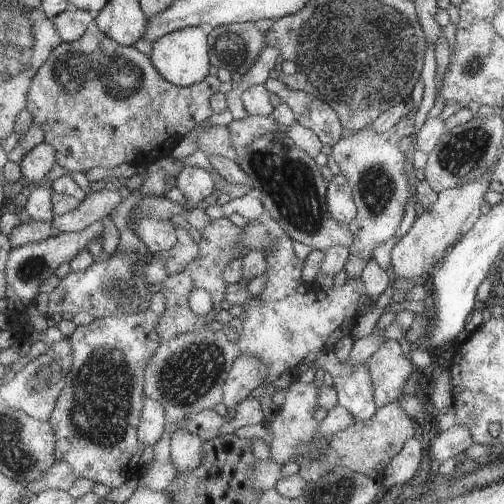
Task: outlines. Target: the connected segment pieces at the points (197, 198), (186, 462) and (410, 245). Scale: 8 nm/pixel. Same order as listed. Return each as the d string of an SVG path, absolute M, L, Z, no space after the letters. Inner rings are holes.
M185 167L173 181L186 198L186 206L194 208L198 203L215 192L215 178L204 168Z
M186 429L175 430L171 436L171 454L177 471L195 470L203 465L203 459L206 457L204 444L198 435Z
M481 178L438 193L438 200L428 206L422 216L417 217L408 234L392 248L391 266L396 277L406 278L416 284L426 274L431 275L447 252L479 221L482 216L480 208L486 192L490 190L489 185L487 179Z

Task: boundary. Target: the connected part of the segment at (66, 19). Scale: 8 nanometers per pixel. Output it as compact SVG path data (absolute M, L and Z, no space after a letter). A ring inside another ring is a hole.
M68 8L54 19L56 31L62 36L63 43L79 40L87 31L94 28L94 16L88 10Z

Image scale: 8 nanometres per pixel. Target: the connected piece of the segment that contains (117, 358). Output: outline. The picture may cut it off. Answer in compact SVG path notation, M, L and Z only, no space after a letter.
M154 292L151 302L149 303L149 308L146 311L134 315L122 314L122 316L114 316L114 314L110 314L108 317L102 316L102 318L96 318L87 326L78 326L76 330L74 330L74 334L68 338L68 342L70 342L70 346L73 350L74 367L66 375L66 385L56 402L49 423L55 428L56 439L58 440L58 445L55 447L56 461L66 462L66 464L72 468L72 472L76 474L76 477L89 479L94 483L101 483L110 489L115 489L123 486L123 483L126 482L128 478L136 476L136 472L138 472L138 462L140 462L140 456L142 456L142 450L144 450L145 446L139 439L138 427L142 421L143 406L146 404L146 369L151 363L151 359L155 357L156 350L161 346L159 334L156 332L156 324L160 316L164 314L164 310L166 310L164 296L162 296L161 292Z

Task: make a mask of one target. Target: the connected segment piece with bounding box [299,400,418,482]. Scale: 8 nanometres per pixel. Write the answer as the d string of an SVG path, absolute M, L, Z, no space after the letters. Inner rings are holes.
M399 400L377 408L370 420L355 422L354 426L333 436L332 444L326 452L309 458L300 464L299 475L307 482L316 481L320 476L329 474L337 467L347 467L368 478L382 478L392 458L404 448L404 444L418 436L418 427L400 406Z

